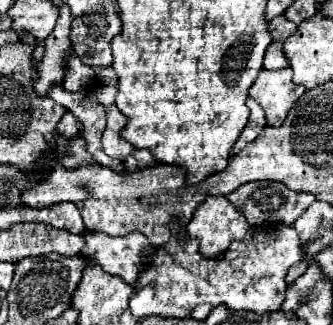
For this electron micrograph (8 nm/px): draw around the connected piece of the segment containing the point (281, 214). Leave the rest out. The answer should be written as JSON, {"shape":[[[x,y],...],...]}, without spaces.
{"shape":[[[250,182],[228,194],[228,200],[244,210],[248,224],[292,224],[316,200],[306,192],[292,192],[278,182]]]}

